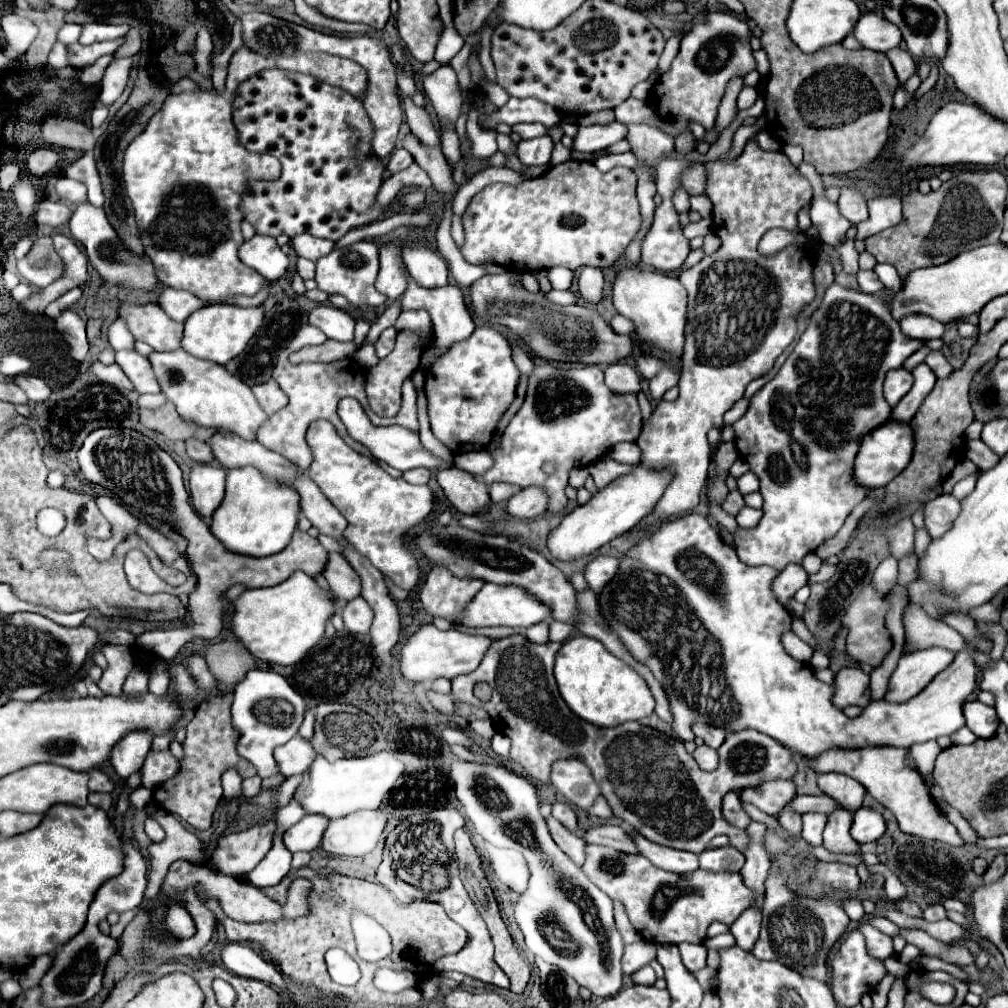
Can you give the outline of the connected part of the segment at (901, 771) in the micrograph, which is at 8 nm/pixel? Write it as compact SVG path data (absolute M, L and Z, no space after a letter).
M875 746L875 748L861 748L861 750L831 750L815 760L807 758L807 762L819 774L841 772L861 782L879 804L883 804L887 810L895 814L899 828L905 834L919 836L925 840L942 841L954 847L964 847L964 840L957 828L949 822L947 814L933 802L931 790L923 780L923 776L907 764L907 756L909 756L909 750L903 750L903 748Z

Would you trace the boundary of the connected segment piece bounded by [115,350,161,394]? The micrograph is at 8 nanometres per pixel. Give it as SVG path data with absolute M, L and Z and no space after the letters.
M119 350L115 356L115 362L123 368L123 372L133 382L139 394L159 394L161 392L155 380L151 362L143 358L141 354L137 354L135 350Z

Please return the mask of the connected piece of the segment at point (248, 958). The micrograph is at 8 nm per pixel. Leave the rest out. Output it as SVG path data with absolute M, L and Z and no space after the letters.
M231 942L221 946L221 959L232 974L271 982L279 990L287 992L287 996L291 996L285 988L285 980L281 978L279 970L242 942Z

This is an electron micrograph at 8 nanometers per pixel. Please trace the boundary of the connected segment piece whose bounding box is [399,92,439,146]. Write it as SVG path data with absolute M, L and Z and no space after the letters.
M399 92L399 98L405 106L405 114L407 114L407 124L411 128L411 132L423 142L423 144L429 144L429 146L439 146L439 130L435 128L431 116L423 110L423 108L417 108L413 104L411 98L407 98L403 92Z

